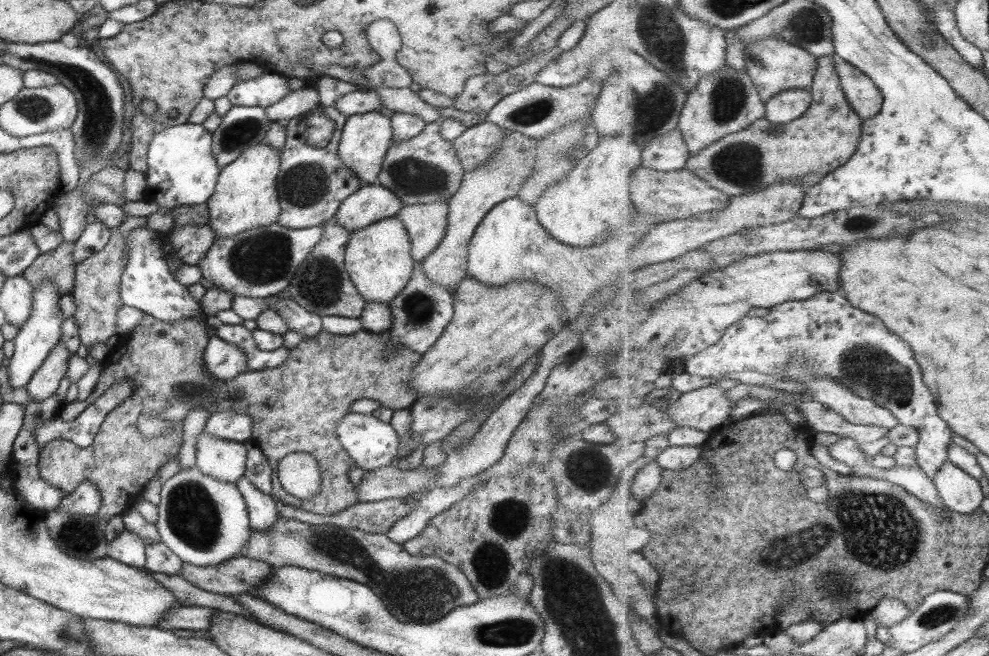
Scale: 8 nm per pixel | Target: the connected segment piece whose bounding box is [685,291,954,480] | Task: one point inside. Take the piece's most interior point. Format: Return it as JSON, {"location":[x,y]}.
{"location":[837,339]}

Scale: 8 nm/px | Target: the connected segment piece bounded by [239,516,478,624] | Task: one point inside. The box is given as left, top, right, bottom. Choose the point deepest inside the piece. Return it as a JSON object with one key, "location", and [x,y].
{"location":[420,590]}

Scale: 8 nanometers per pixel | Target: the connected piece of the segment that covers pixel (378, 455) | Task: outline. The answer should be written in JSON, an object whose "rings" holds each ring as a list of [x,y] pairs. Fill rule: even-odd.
{"rings":[[[348,413],[337,424],[336,433],[343,450],[361,470],[371,471],[394,464],[399,444],[397,434],[389,423],[383,423],[371,415]]]}

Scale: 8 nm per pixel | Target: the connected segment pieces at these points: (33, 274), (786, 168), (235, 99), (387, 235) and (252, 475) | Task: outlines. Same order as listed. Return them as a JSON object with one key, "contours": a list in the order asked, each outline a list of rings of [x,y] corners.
{"contours":[[[[61,241],[53,250],[40,253],[22,272],[32,290],[39,288],[41,281],[51,281],[59,296],[71,293],[75,279],[76,264],[72,259],[74,242]]],[[[834,55],[818,58],[818,70],[815,72],[814,84],[810,91],[814,97],[810,110],[793,123],[780,127],[766,118],[759,119],[745,130],[724,136],[717,143],[696,152],[696,155],[690,155],[686,167],[715,188],[720,188],[733,197],[757,192],[789,178],[801,183],[807,194],[810,188],[821,182],[825,176],[847,164],[858,151],[859,143],[862,142],[862,126],[865,123],[865,119],[855,112],[847,100],[846,92],[842,89],[842,78],[835,68]]],[[[263,73],[233,85],[226,94],[232,106],[267,108],[289,94],[287,78]]],[[[397,216],[378,220],[350,232],[344,250],[344,267],[363,302],[387,304],[405,288],[414,263],[410,252],[408,234]]],[[[247,440],[243,442],[246,448],[244,477],[263,494],[271,495],[270,466],[259,447]]]]}

